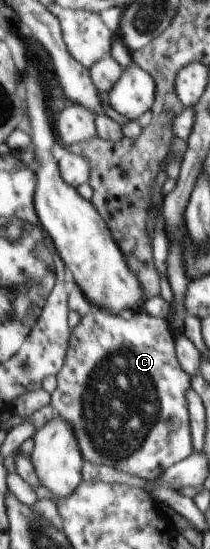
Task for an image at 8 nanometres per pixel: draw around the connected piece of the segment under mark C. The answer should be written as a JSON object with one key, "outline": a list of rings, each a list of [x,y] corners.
{"outline":[[[95,307],[88,315],[82,316],[80,323],[72,330],[64,365],[57,373],[57,388],[51,393],[51,403],[55,415],[63,417],[71,423],[76,434],[80,451],[84,461],[95,464],[110,465],[124,473],[129,473],[142,479],[154,482],[161,477],[163,471],[171,465],[186,459],[193,452],[189,411],[186,401],[186,390],[191,386],[191,377],[182,369],[175,352],[175,339],[169,333],[166,319],[149,316],[144,311],[128,316],[115,316]]]}

